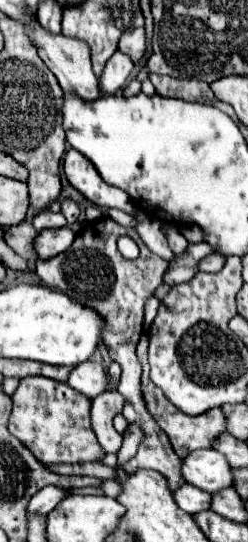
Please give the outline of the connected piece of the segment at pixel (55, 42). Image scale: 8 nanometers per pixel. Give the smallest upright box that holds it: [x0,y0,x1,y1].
[28,25,100,101]

